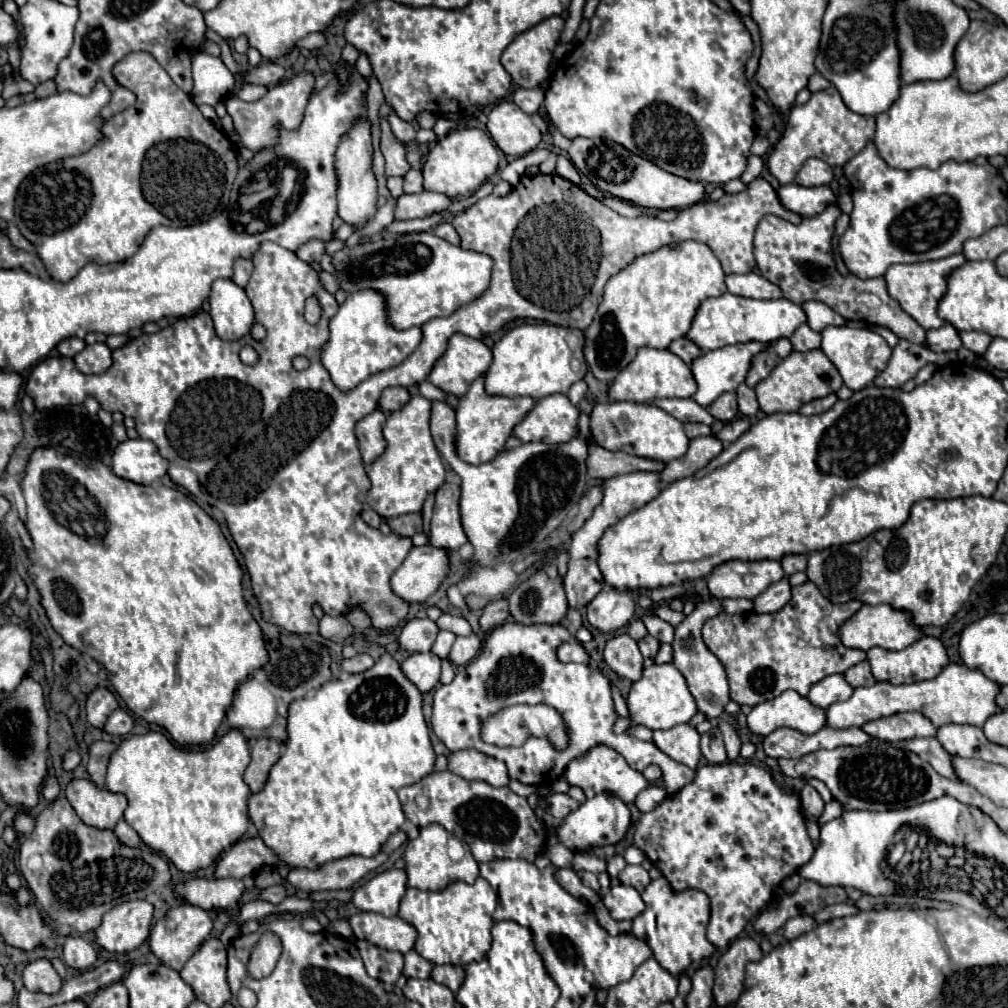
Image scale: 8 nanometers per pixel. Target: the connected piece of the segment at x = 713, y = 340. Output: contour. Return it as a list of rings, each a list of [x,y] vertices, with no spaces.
[[[725,292],[717,298],[707,298],[705,302],[701,302],[701,308],[697,310],[697,316],[691,324],[691,330],[687,332],[687,338],[691,338],[705,352],[745,342],[769,344],[775,342],[777,338],[791,338],[793,332],[805,322],[807,316],[803,308],[787,298],[751,300]]]

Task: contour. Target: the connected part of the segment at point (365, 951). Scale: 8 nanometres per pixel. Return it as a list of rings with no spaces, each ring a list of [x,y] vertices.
[[[357,940],[357,948],[365,962],[365,968],[371,978],[377,978],[385,984],[395,984],[403,970],[403,954],[391,952],[385,948],[375,948],[375,944],[367,944],[367,940]]]

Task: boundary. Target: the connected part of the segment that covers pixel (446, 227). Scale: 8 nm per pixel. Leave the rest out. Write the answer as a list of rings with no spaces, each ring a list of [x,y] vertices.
[[[445,222],[445,224],[439,224],[439,226],[435,228],[435,234],[437,234],[439,238],[443,238],[443,240],[455,244],[455,246],[461,242],[461,240],[459,240],[459,234],[455,232],[455,228],[453,228],[451,224],[447,224],[447,222]]]

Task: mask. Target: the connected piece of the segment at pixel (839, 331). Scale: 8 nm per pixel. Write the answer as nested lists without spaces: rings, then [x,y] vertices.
[[[827,326],[823,332],[823,344],[821,350],[827,354],[827,358],[837,366],[843,382],[851,390],[863,390],[867,384],[875,380],[879,372],[887,366],[887,360],[891,358],[889,344],[873,330],[869,328],[849,328],[849,326]]]

